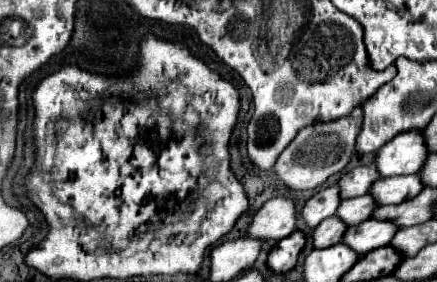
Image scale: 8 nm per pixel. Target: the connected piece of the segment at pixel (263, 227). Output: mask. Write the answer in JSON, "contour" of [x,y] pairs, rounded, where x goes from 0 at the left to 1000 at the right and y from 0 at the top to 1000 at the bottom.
{"contour":[[[622,702],[577,766],[563,837],[636,858],[673,823],[673,794],[677,794],[673,716],[654,702]]]}

